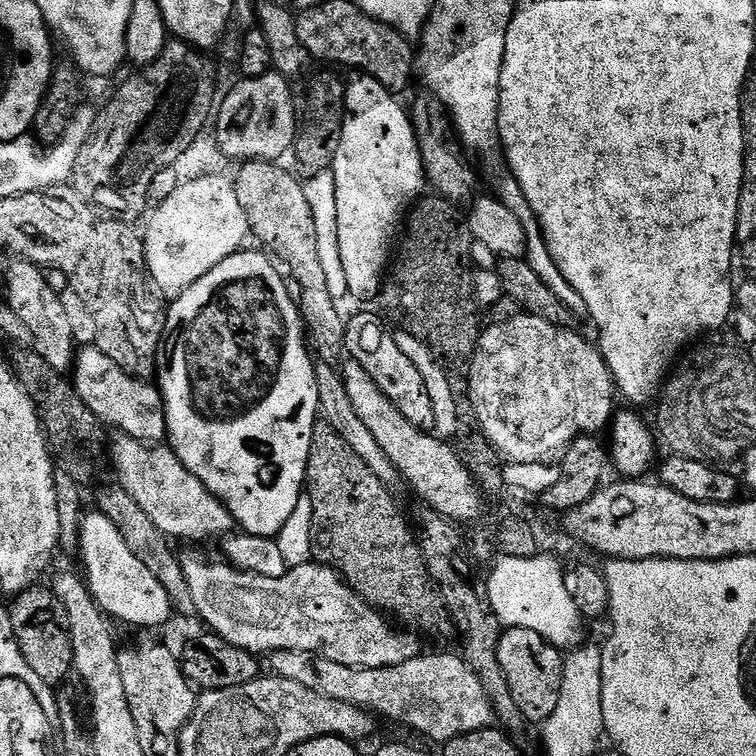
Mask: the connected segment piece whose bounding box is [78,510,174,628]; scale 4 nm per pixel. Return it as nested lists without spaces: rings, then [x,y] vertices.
[[[91,510],[83,515],[79,552],[85,583],[91,590],[92,599],[105,615],[144,628],[156,628],[172,617],[174,611],[168,592],[150,569],[133,555],[114,523],[103,513]]]

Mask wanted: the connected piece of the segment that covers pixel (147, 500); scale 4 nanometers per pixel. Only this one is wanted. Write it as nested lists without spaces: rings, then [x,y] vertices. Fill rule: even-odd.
[[[115,433],[113,437],[108,446],[108,458],[111,467],[114,466],[117,485],[136,500],[165,536],[198,542],[220,534],[229,535],[235,529],[235,520],[224,504],[182,466],[169,447],[147,444],[124,433]]]

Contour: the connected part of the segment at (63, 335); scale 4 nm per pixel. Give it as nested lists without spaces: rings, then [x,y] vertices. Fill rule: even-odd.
[[[16,258],[13,261],[4,272],[4,284],[8,287],[7,307],[12,308],[14,314],[22,318],[30,334],[34,334],[34,351],[42,354],[42,358],[46,358],[46,362],[50,362],[54,370],[61,374],[67,373],[73,367],[78,345],[66,309],[60,301],[60,292],[52,289],[51,282],[44,277],[46,272],[41,265],[32,264],[23,258]]]

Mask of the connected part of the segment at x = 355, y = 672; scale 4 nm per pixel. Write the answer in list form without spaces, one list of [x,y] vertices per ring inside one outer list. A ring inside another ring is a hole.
[[[278,650],[271,653],[270,660],[275,675],[298,682],[298,686],[306,686],[326,698],[358,706],[377,717],[397,720],[421,732],[428,740],[452,740],[455,736],[491,728],[494,724],[490,698],[486,690],[482,690],[482,682],[478,682],[474,670],[470,670],[460,654],[421,654],[415,660],[407,660],[393,668],[351,668],[306,650]]]

